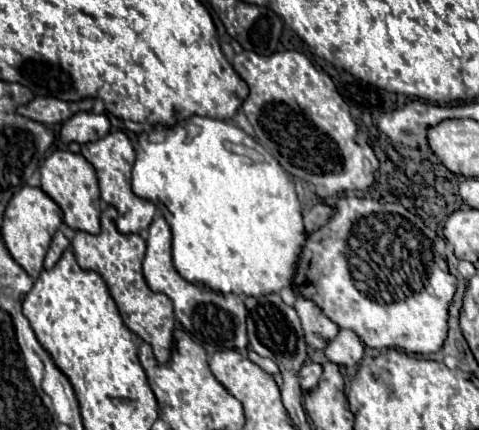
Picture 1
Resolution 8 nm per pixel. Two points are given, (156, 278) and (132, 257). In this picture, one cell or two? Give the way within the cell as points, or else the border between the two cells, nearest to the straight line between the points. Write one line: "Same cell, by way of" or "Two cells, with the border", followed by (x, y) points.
Two cells, with the border (145, 237), (146, 252), (143, 260), (143, 274), (146, 283), (152, 291), (164, 293), (164, 295), (170, 297), (174, 304), (174, 315), (177, 323)

